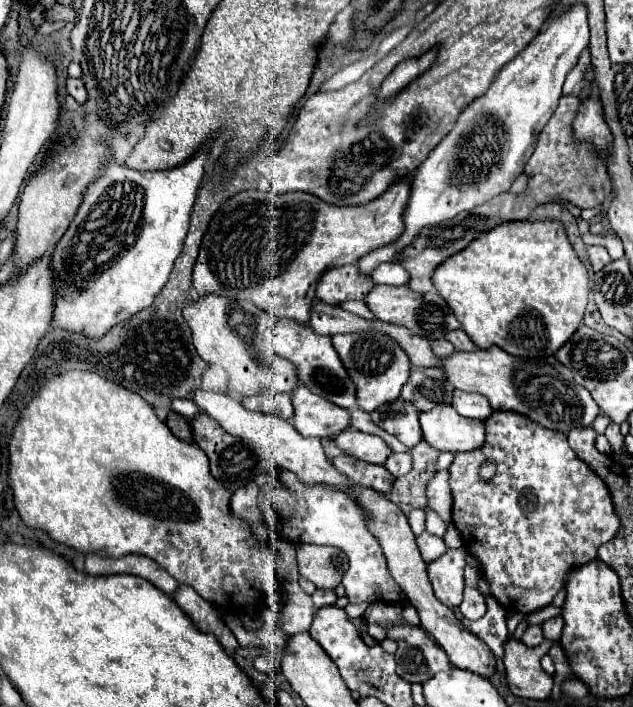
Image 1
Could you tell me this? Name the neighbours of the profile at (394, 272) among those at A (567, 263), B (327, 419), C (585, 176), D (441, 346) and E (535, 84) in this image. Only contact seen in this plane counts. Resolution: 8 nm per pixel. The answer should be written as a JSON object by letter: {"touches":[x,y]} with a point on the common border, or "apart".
{"A":"apart","B":"apart","C":{"touches":[406,271]},"D":"apart","E":{"touches":[380,264]}}

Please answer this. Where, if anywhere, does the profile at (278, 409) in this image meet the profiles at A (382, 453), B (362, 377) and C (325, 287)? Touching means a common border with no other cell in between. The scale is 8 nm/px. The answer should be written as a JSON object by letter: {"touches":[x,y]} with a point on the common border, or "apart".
{"A":"apart","B":"apart","C":"apart"}

